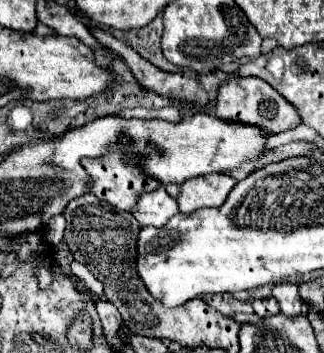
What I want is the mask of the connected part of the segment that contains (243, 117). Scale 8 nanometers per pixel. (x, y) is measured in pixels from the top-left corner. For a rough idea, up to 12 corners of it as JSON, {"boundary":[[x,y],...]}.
{"boundary":[[262,79],[222,83],[214,115],[276,135],[302,123]]}

